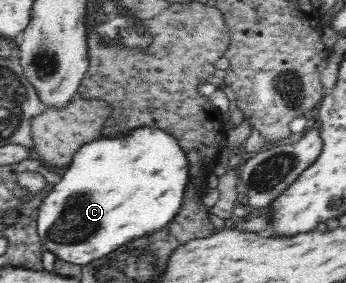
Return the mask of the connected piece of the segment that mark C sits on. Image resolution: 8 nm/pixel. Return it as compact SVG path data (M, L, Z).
M145 125L133 127L118 136L105 137L101 134L77 149L61 180L49 195L38 201L38 237L57 258L85 266L125 248L133 240L167 229L181 211L189 182L189 160L173 135Z

